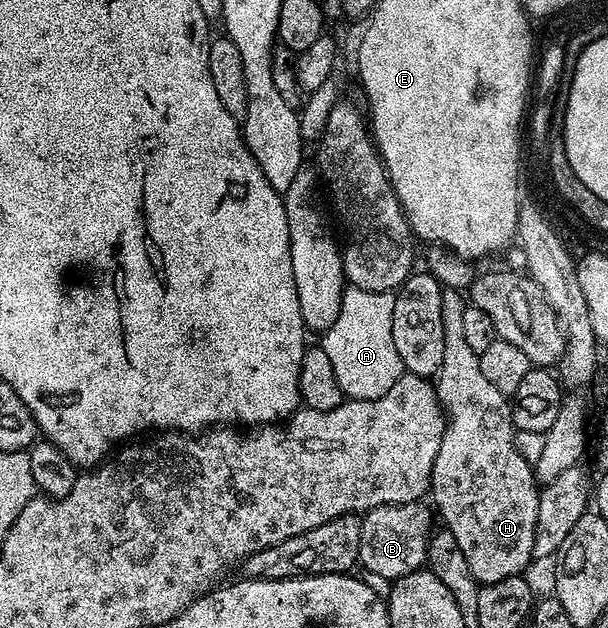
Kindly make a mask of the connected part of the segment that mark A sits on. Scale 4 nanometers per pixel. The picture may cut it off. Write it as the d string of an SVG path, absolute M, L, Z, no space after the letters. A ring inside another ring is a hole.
M350 286L343 290L341 314L337 322L322 333L321 346L329 354L337 384L348 400L381 398L405 374L397 346L393 346L393 302L395 292L374 292Z

